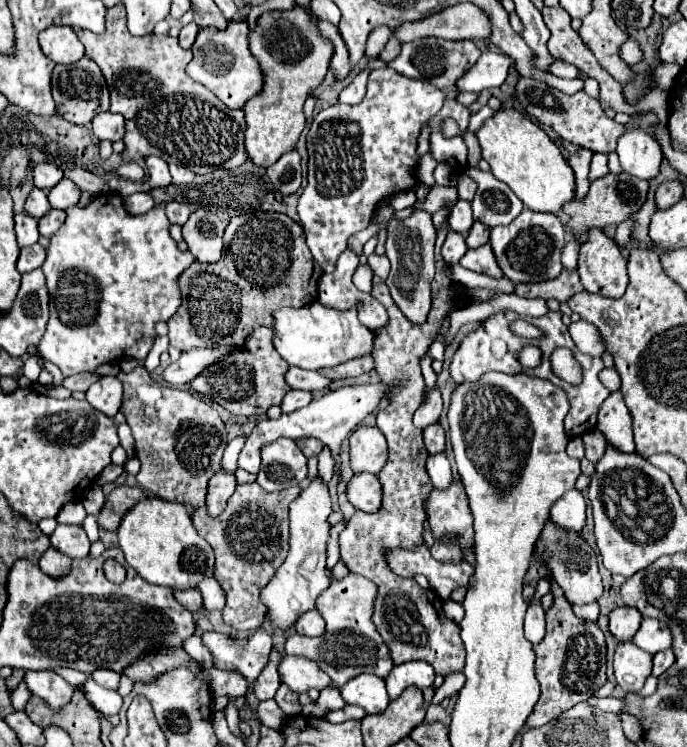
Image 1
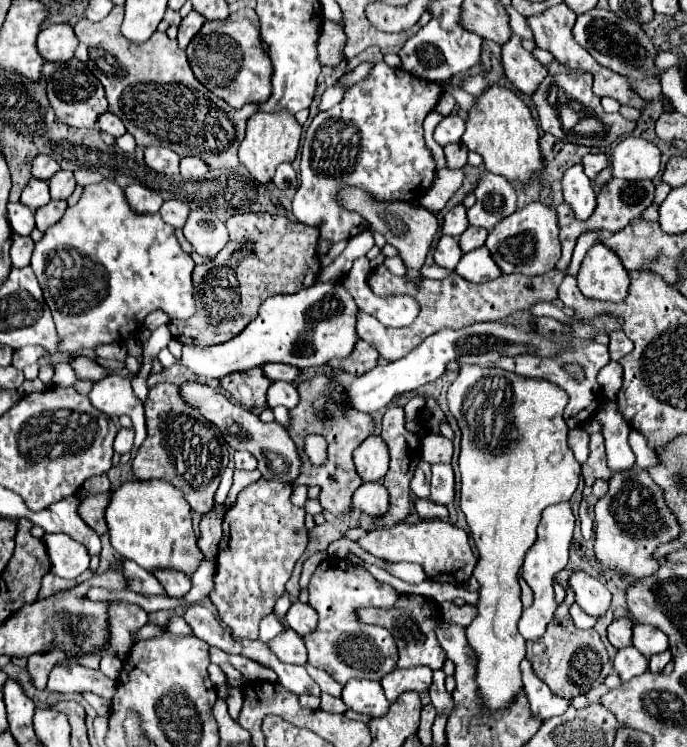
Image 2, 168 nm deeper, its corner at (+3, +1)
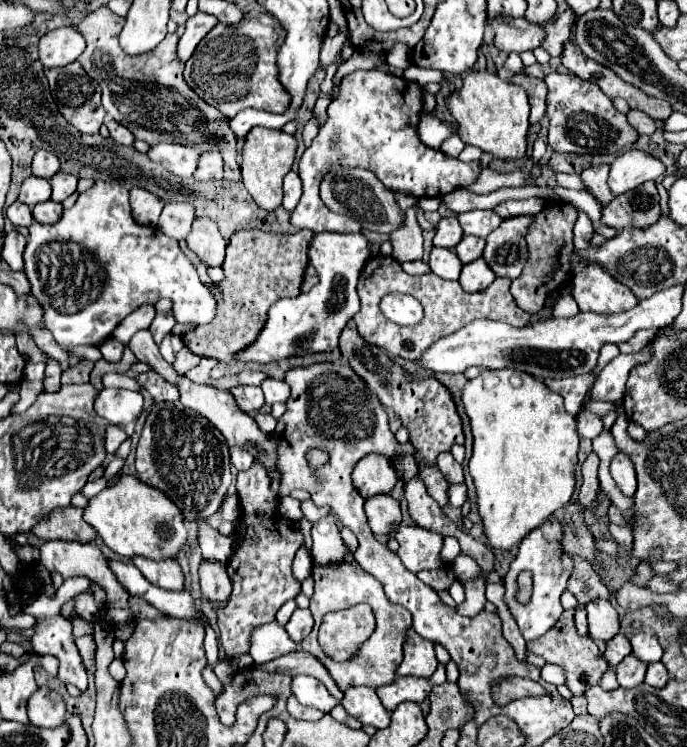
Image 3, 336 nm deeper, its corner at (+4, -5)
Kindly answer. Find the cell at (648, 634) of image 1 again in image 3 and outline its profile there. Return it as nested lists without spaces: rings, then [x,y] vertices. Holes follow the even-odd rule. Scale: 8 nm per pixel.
[[[645,631],[635,633],[631,639],[631,645],[633,645],[633,655],[643,663],[655,663],[655,661],[661,661],[663,657],[663,647],[659,645],[657,637],[651,633],[645,633]]]

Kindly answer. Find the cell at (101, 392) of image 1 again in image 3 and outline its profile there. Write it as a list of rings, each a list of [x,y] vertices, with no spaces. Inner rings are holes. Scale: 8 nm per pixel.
[[[101,389],[95,397],[95,413],[111,425],[137,421],[143,411],[143,395],[129,389]]]

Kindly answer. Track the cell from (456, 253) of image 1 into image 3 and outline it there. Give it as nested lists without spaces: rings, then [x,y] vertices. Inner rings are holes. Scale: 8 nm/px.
[[[433,247],[429,265],[431,265],[431,271],[441,279],[459,279],[459,271],[463,267],[459,263],[457,253],[453,249],[443,249],[443,247]]]

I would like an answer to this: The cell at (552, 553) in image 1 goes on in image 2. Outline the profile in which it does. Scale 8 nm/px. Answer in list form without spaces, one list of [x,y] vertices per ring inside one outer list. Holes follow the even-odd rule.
[[[576,571],[570,577],[570,587],[576,591],[576,603],[588,615],[598,617],[598,619],[606,615],[606,611],[610,607],[610,601],[612,601],[612,595],[598,579],[592,579],[584,571]]]

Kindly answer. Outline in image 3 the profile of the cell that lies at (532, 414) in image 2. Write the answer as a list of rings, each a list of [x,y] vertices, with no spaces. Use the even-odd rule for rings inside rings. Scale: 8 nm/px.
[[[485,369],[481,371],[479,377],[467,381],[467,385],[461,389],[461,401],[465,407],[465,413],[471,421],[471,433],[473,433],[473,455],[469,459],[469,473],[473,477],[473,485],[475,485],[475,493],[477,493],[477,513],[481,517],[481,525],[483,525],[483,533],[487,537],[487,545],[491,549],[497,551],[511,551],[511,547],[519,545],[523,541],[525,535],[529,535],[535,527],[539,527],[541,523],[545,523],[557,509],[565,507],[575,491],[575,465],[577,465],[577,449],[579,449],[579,435],[575,431],[575,417],[571,417],[565,407],[563,407],[563,399],[561,395],[549,391],[543,381],[533,379],[531,375],[525,375],[523,371],[513,371],[513,369]]]

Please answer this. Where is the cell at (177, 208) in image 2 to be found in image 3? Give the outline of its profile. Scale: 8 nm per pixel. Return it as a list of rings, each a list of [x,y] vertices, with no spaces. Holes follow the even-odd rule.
[[[167,203],[159,219],[159,229],[167,237],[183,241],[191,231],[193,219],[195,219],[195,209],[191,203]]]

